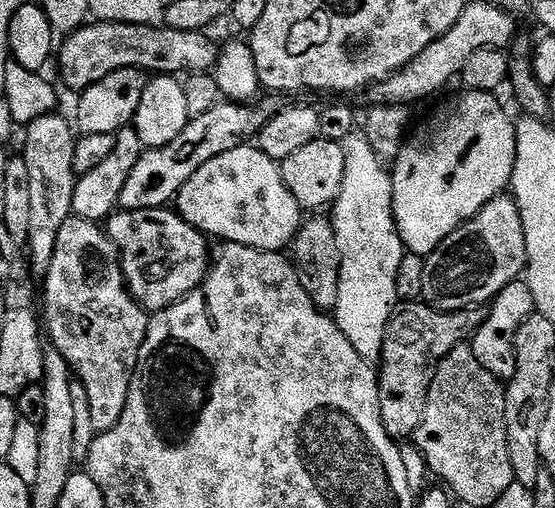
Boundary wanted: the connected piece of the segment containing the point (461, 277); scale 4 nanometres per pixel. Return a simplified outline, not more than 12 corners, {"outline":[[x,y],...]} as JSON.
{"outline":[[496,195],[424,260],[437,311],[487,304],[525,274],[526,233]]}

